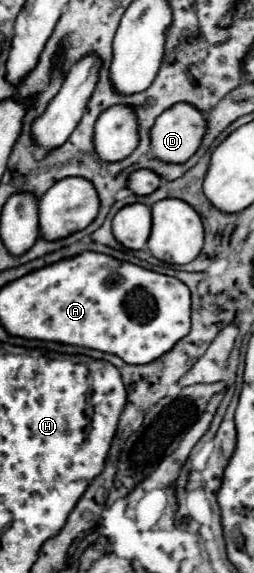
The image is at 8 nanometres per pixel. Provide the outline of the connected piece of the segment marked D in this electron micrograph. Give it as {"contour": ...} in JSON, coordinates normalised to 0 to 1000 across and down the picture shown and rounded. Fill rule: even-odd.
{"contour":[[[752,182],[657,188],[594,223],[594,269],[657,286],[720,286],[768,269],[815,213]]]}

